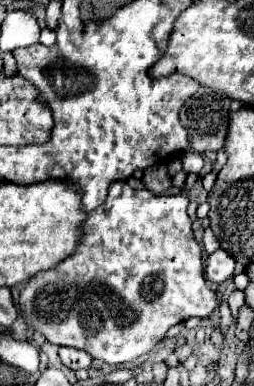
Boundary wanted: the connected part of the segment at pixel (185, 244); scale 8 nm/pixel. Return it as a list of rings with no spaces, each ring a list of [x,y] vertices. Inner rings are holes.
[[[123,180],[113,182],[105,202],[87,214],[75,252],[55,268],[35,274],[21,290],[19,310],[25,324],[41,332],[55,346],[79,348],[95,360],[117,366],[151,352],[171,326],[191,316],[209,316],[217,308],[217,296],[207,288],[203,278],[201,248],[191,232],[187,204],[187,192],[167,196],[133,190]]]

